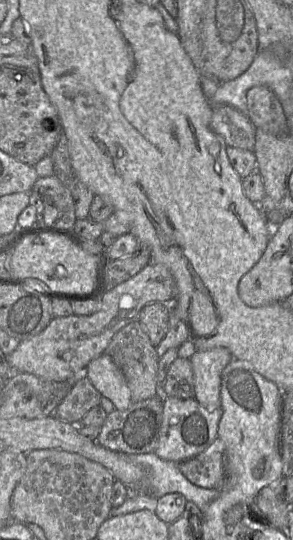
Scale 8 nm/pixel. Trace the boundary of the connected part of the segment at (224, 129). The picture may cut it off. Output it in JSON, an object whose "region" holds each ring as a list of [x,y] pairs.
{"region":[[[213,105],[211,129],[224,139],[227,147],[254,151],[257,128],[253,125],[247,114],[229,105]]]}

